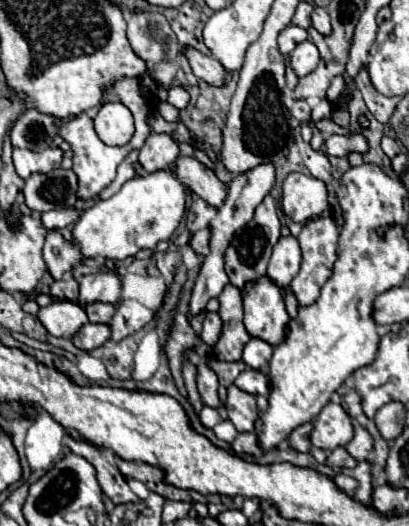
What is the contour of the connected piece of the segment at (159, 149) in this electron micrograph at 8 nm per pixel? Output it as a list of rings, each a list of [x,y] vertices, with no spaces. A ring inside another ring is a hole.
[[[150,133],[144,147],[140,149],[140,165],[144,171],[154,173],[166,169],[180,155],[180,145],[174,139],[174,133]]]

